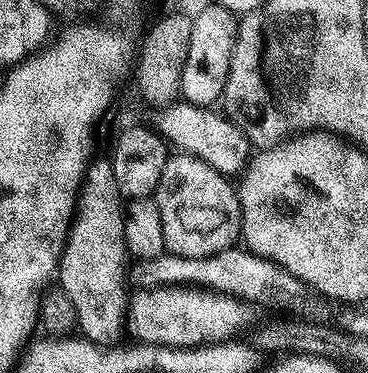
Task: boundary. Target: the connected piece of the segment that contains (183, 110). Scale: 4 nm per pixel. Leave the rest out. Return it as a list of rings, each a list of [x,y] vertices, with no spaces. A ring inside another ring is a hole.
[[[185,101],[165,108],[166,120],[160,126],[160,134],[167,144],[174,143],[179,152],[194,155],[200,161],[212,165],[222,175],[234,177],[243,170],[252,155],[252,144],[246,134],[225,114],[217,115],[210,107],[197,107]],[[235,174],[235,175],[234,175]]]

